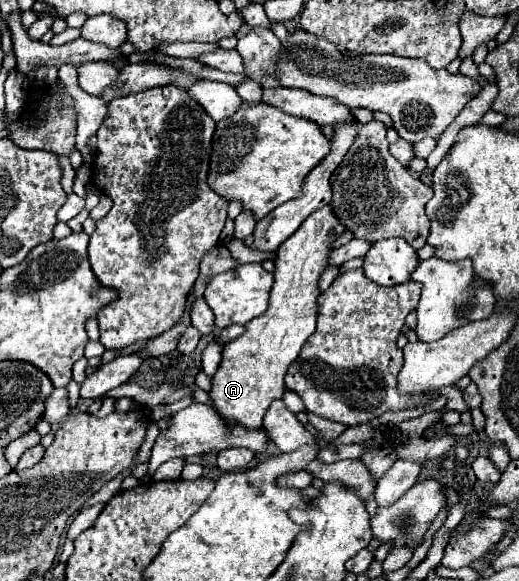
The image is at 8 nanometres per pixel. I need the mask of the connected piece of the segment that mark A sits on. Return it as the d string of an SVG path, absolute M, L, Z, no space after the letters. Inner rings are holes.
M331 204L319 208L315 214L309 214L307 220L299 226L299 230L285 240L285 244L279 246L277 258L275 258L275 284L271 288L271 298L269 298L269 308L255 320L251 320L245 326L245 334L239 336L237 340L225 344L223 348L223 360L213 376L213 388L209 396L213 398L213 406L229 420L237 420L239 424L247 428L261 428L263 426L263 416L269 408L269 404L277 398L283 396L285 392L285 372L289 364L299 356L299 350L307 342L307 338L315 332L315 322L317 322L317 312L319 312L319 278L325 272L329 264L329 254L333 250L333 242L345 232L343 224L339 218L333 214Z

